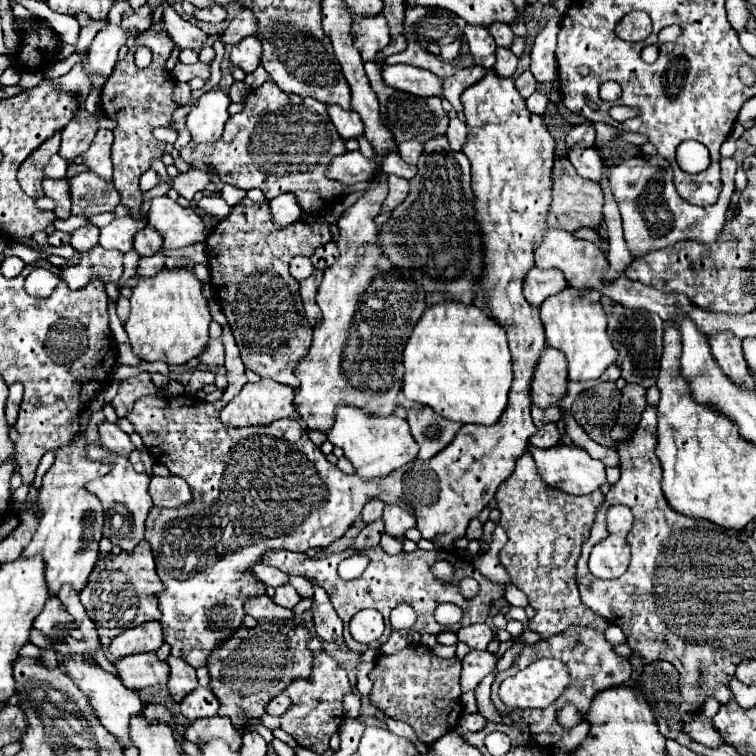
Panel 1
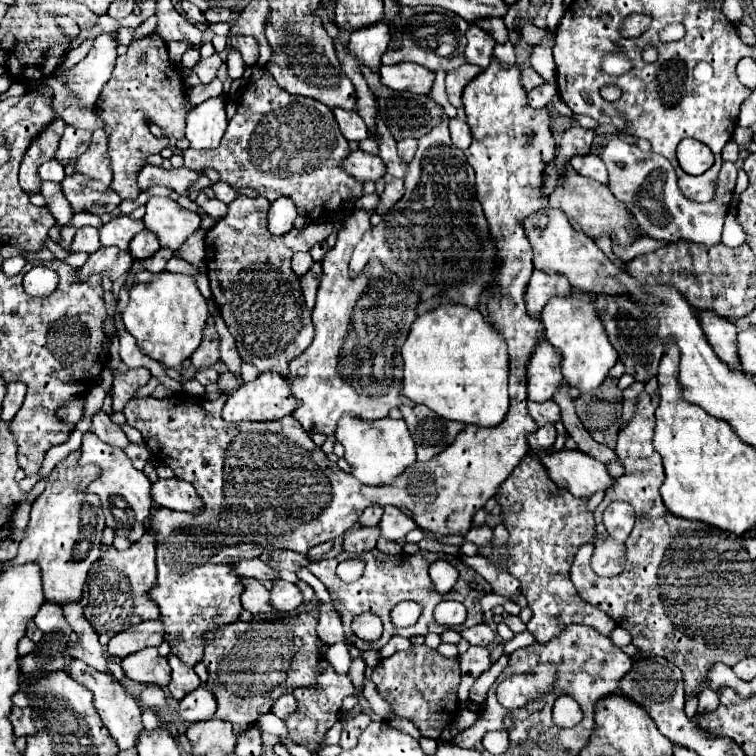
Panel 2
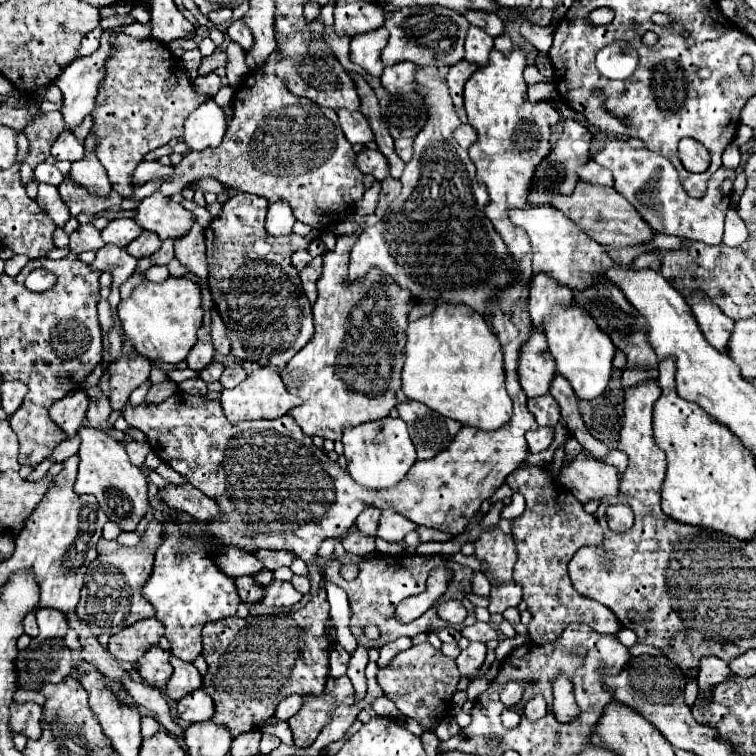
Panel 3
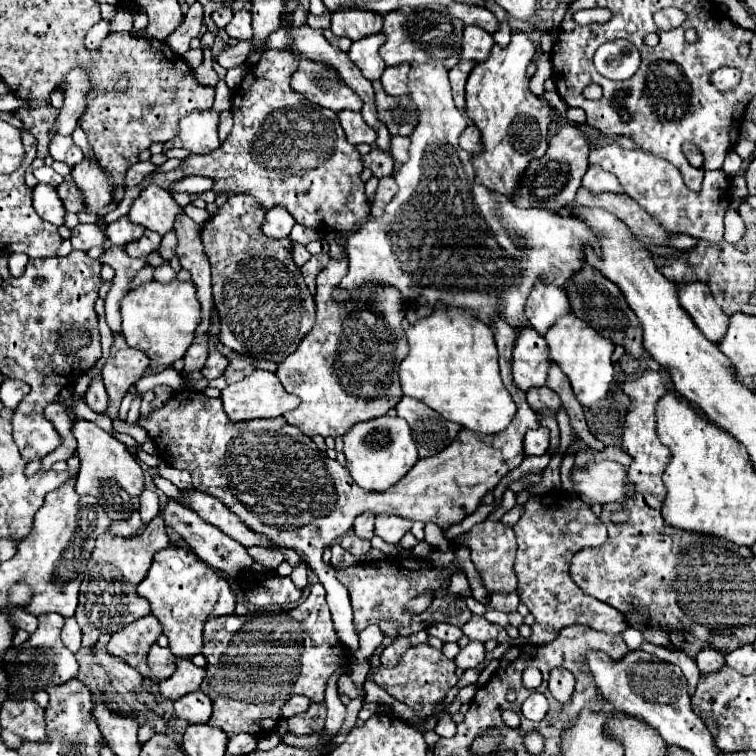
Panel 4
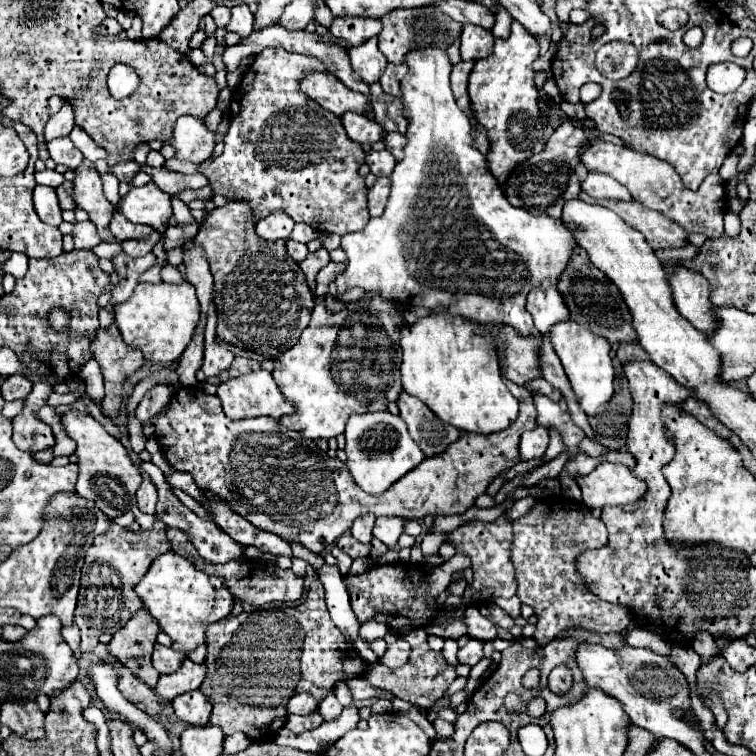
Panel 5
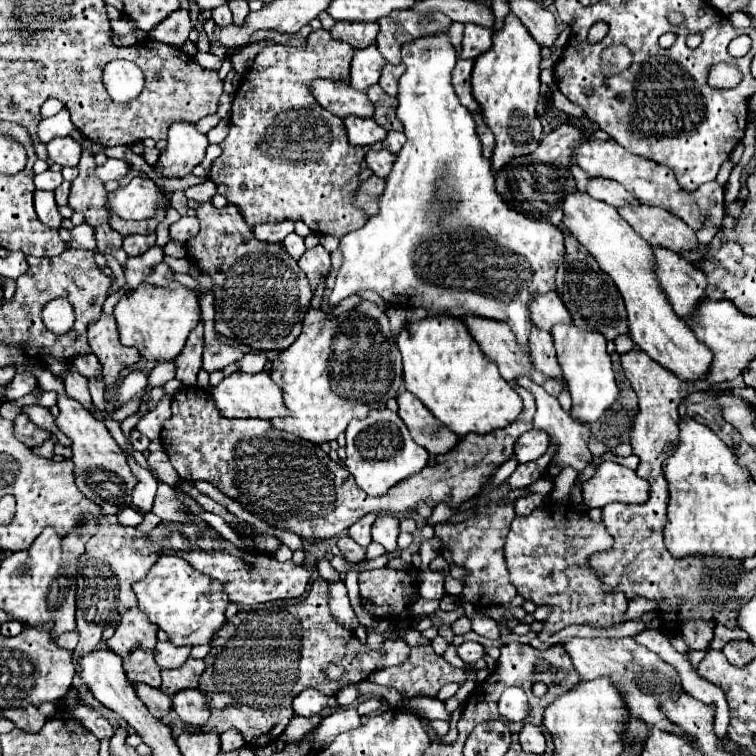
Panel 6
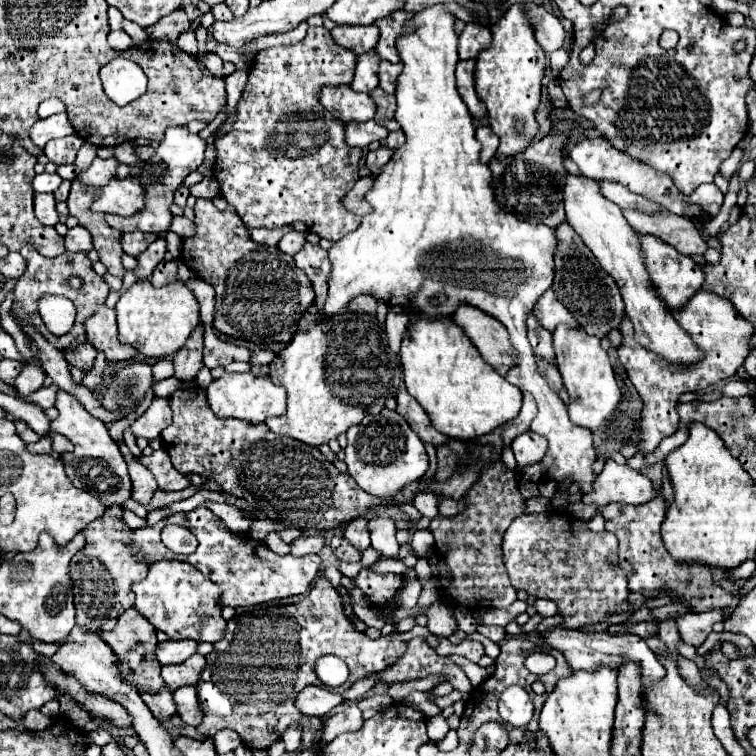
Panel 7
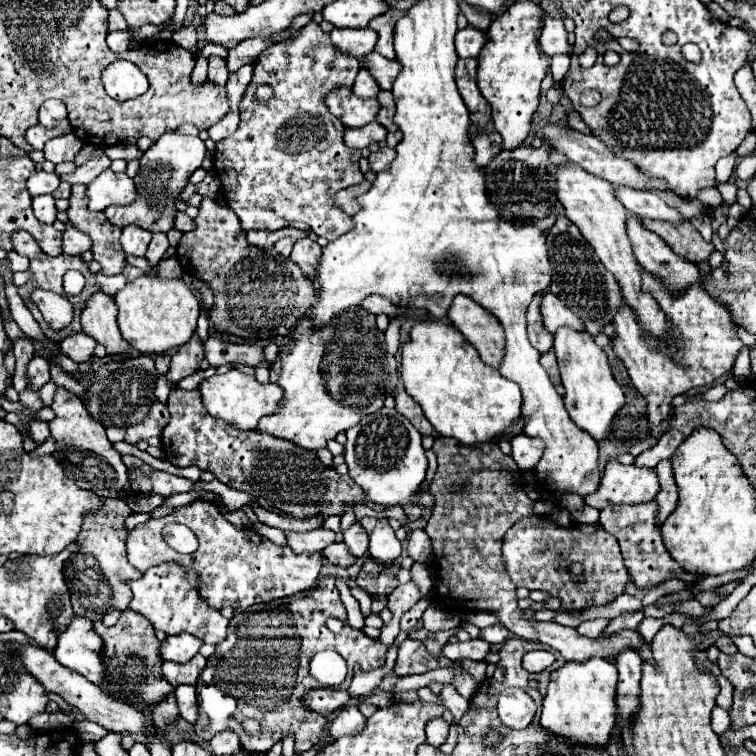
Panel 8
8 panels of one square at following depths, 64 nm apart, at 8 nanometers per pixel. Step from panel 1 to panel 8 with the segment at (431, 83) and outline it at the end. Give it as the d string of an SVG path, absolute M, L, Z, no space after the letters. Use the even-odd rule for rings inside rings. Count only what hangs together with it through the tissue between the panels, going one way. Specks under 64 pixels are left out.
M378 52L368 54L368 56L362 60L362 64L370 70L370 74L376 78L376 82L380 84L382 90L392 90L392 84L394 84L394 80L396 80L398 72L402 70L400 62L388 60L388 58L380 56Z

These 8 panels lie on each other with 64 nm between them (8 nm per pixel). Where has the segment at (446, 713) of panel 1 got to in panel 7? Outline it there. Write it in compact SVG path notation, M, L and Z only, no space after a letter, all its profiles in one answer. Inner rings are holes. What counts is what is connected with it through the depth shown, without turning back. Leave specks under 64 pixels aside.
M412 638L408 642L408 652L390 668L386 668L384 672L378 672L378 680L386 682L386 684L394 684L394 682L420 680L430 674L444 676L462 694L472 692L472 684L470 684L468 676L454 662L436 654L426 644L424 638Z

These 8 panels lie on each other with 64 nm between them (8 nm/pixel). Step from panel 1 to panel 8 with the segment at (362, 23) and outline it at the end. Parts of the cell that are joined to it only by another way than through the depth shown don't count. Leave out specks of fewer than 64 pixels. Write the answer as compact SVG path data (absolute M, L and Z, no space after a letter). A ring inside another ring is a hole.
M362 66L356 80L354 80L354 86L352 86L354 94L362 96L362 98L376 98L376 92L380 92L380 86L376 84L376 80L370 76L370 72Z

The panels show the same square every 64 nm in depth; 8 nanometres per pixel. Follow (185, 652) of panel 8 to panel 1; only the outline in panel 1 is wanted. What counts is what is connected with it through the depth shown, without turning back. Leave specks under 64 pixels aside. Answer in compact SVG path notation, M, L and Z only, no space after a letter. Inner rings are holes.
M134 654L112 662L118 670L118 678L128 690L142 690L156 684L166 684L170 668L158 660L156 654Z

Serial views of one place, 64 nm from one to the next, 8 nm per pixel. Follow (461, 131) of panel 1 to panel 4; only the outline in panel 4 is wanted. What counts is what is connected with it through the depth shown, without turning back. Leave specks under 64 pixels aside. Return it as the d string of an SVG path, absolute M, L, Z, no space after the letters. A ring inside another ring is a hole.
M468 122L466 130L462 132L462 136L460 136L460 146L466 148L466 152L470 152L470 154L482 152L482 148L480 148L480 130L478 130L472 122Z

